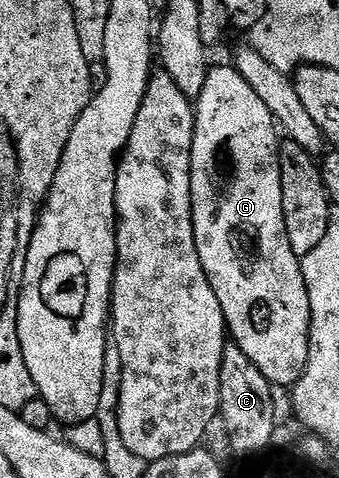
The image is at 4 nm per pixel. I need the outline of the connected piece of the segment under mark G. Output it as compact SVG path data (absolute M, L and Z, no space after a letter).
M213 65L206 76L206 84L202 84L200 97L195 99L194 113L196 115L196 127L194 128L194 140L192 141L192 219L194 220L194 240L198 244L198 256L202 260L202 268L210 280L210 288L214 288L214 296L218 296L218 304L222 304L224 313L224 325L231 341L242 350L253 362L254 367L262 372L262 376L273 387L287 386L292 388L301 376L307 364L308 354L308 330L310 316L310 296L306 292L306 284L302 280L302 268L300 259L290 248L290 240L286 236L286 220L282 216L282 176L280 175L280 143L278 125L273 118L265 101L254 92L235 66Z

